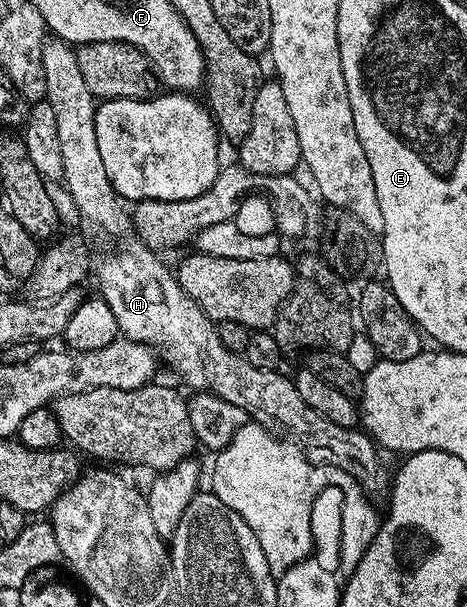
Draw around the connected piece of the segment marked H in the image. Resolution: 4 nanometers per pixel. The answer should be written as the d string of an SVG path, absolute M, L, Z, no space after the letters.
M45 40L42 71L46 71L46 99L50 107L54 107L54 119L58 119L58 143L62 150L64 172L62 185L63 188L68 188L68 193L72 196L72 205L80 216L80 225L88 233L105 233L116 241L122 241L96 269L96 277L100 280L99 296L103 297L106 303L110 303L110 311L114 311L114 319L118 319L121 334L129 341L149 345L158 354L159 360L163 364L165 361L189 385L189 390L213 393L226 399L226 403L234 403L234 407L242 407L242 411L246 411L255 424L265 426L277 434L286 435L287 440L299 445L307 461L313 461L315 465L329 465L338 471L346 471L346 475L353 477L369 498L377 499L376 497L380 496L383 498L390 489L390 473L380 466L381 454L371 436L363 428L338 427L338 423L330 423L330 419L318 415L318 411L314 411L314 407L310 407L302 400L302 395L298 395L291 376L283 377L282 372L277 370L258 370L251 366L243 355L231 353L226 347L222 347L222 339L218 339L216 334L216 325L202 311L202 307L198 307L198 303L194 303L194 299L190 299L190 295L182 291L173 270L167 269L156 258L159 256L139 237L132 234L132 218L129 210L114 191L106 175L106 166L102 164L102 155L98 155L98 137L94 131L98 101L86 87L82 71L78 71L76 49L67 41Z

